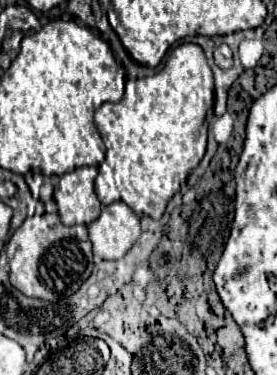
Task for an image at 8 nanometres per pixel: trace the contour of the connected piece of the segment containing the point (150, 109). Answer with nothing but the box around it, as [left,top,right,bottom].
[94,45,214,219]

